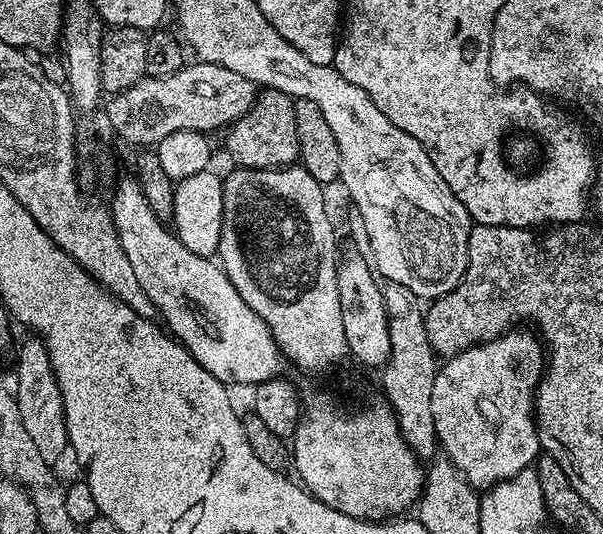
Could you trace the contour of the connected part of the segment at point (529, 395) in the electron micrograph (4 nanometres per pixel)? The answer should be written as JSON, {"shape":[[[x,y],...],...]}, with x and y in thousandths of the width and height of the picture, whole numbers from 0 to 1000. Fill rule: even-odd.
{"shape":[[[849,614],[841,624],[821,633],[816,640],[789,644],[768,655],[763,663],[740,672],[723,691],[718,712],[718,794],[721,796],[721,818],[733,848],[746,858],[755,875],[774,893],[779,910],[789,914],[813,914],[837,895],[857,891],[867,880],[876,878],[896,856],[894,809],[887,803],[887,740],[904,699],[904,648],[892,624],[872,625],[867,614]]]}

